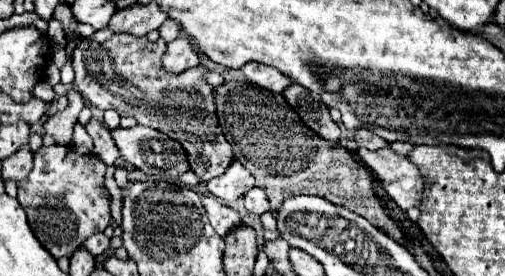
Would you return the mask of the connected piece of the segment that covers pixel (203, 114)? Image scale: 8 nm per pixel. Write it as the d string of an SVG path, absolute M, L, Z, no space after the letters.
M95 31L91 37L81 39L73 53L73 69L75 69L75 87L83 93L87 103L99 107L99 109L115 109L121 117L135 117L137 123L151 125L157 131L163 131L171 139L175 139L183 151L187 153L191 171L199 177L201 183L211 181L213 177L219 177L227 171L227 167L233 161L231 145L223 137L217 115L215 115L215 103L213 103L213 87L205 83L205 67L193 67L187 73L171 75L161 69L161 55L165 53L167 43L159 39L157 43L149 43L145 37L131 37L127 33L111 35L111 31Z

